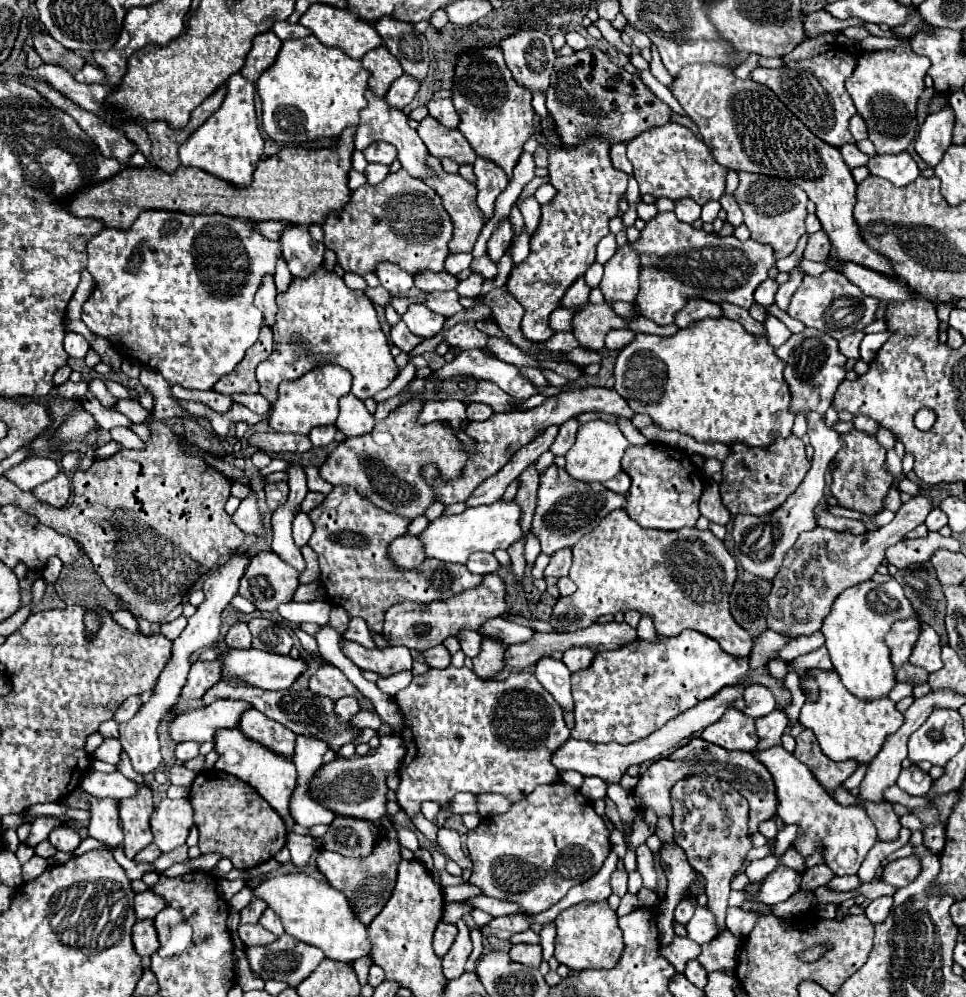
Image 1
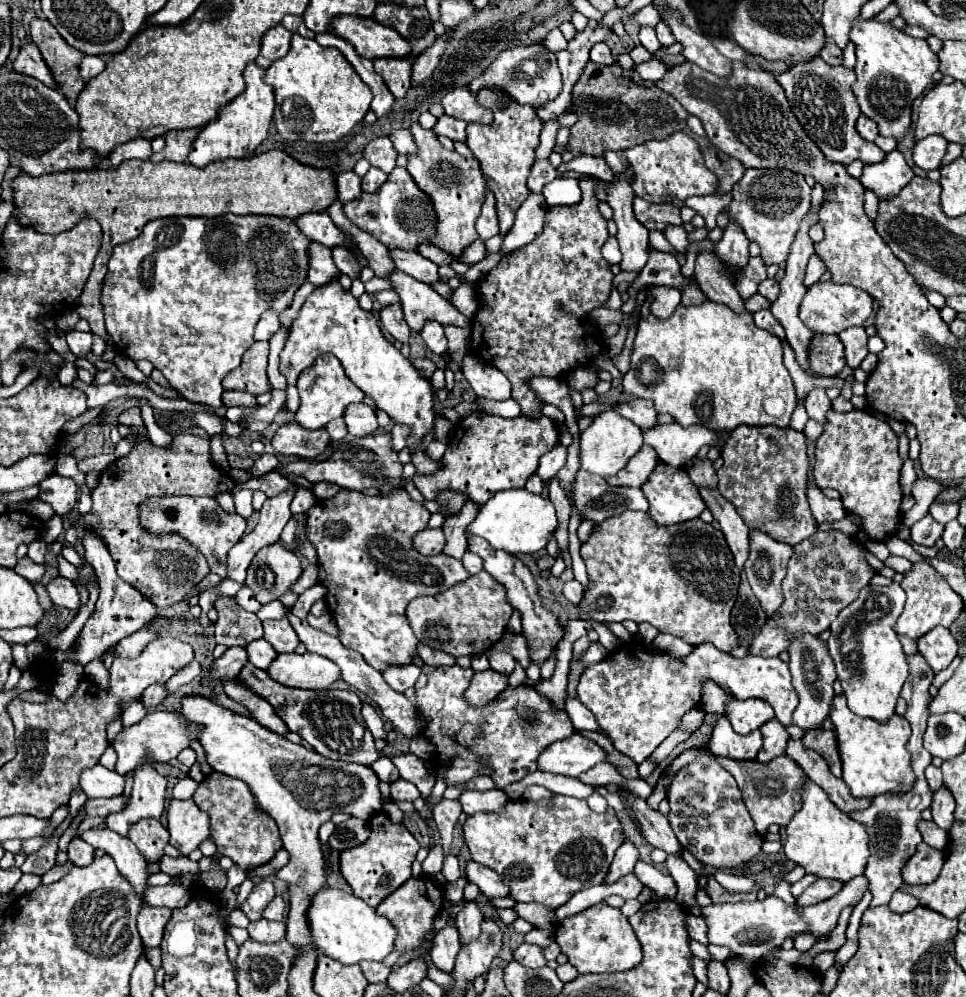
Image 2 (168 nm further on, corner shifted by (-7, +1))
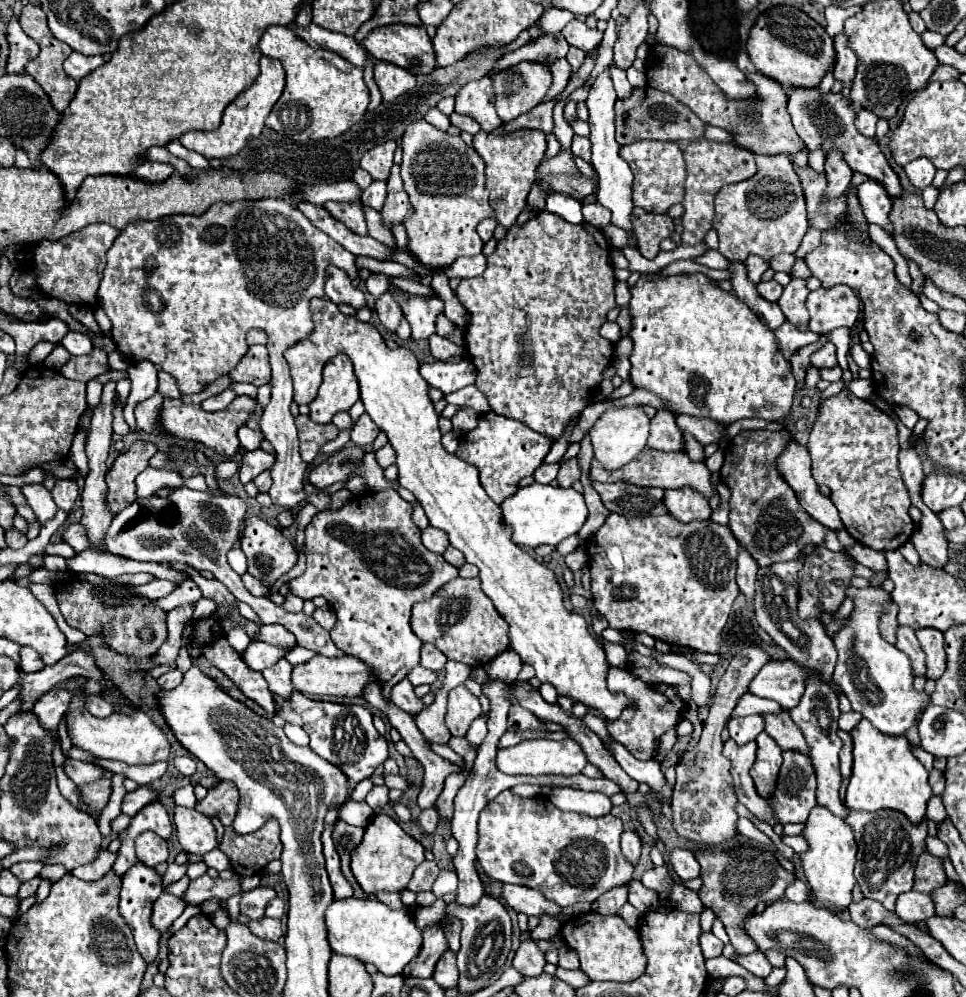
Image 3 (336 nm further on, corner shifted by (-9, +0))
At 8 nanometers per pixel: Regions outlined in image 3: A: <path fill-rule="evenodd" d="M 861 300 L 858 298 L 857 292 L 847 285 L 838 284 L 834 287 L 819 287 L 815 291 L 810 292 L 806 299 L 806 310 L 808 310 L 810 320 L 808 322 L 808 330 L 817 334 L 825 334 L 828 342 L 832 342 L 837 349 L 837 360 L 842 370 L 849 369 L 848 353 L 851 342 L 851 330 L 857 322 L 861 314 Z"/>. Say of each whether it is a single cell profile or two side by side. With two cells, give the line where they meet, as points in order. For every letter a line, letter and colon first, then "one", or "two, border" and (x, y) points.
A: two, border (851, 329), (840, 326), (824, 333)

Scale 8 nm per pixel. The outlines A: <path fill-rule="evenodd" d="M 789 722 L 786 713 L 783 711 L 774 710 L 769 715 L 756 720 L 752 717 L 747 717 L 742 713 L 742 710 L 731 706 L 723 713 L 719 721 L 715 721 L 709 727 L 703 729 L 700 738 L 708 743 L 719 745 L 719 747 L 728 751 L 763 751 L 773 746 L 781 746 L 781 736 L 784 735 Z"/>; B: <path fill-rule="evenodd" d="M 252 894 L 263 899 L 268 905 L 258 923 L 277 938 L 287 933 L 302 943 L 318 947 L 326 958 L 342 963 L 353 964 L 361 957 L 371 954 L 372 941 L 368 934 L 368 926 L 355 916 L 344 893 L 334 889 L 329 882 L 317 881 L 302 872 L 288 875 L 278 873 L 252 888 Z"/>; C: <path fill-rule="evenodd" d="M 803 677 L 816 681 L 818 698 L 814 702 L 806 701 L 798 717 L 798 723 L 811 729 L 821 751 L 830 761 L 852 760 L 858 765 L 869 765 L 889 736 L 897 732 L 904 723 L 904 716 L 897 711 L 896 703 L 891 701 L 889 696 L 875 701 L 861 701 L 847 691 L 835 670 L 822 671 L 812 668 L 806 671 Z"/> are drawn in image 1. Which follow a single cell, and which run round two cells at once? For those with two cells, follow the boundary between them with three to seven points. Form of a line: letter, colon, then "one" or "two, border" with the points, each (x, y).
A: two, border (756, 720), (755, 729), (758, 737), (756, 750)
B: two, border (267, 906), (279, 917), (285, 932)
C: one

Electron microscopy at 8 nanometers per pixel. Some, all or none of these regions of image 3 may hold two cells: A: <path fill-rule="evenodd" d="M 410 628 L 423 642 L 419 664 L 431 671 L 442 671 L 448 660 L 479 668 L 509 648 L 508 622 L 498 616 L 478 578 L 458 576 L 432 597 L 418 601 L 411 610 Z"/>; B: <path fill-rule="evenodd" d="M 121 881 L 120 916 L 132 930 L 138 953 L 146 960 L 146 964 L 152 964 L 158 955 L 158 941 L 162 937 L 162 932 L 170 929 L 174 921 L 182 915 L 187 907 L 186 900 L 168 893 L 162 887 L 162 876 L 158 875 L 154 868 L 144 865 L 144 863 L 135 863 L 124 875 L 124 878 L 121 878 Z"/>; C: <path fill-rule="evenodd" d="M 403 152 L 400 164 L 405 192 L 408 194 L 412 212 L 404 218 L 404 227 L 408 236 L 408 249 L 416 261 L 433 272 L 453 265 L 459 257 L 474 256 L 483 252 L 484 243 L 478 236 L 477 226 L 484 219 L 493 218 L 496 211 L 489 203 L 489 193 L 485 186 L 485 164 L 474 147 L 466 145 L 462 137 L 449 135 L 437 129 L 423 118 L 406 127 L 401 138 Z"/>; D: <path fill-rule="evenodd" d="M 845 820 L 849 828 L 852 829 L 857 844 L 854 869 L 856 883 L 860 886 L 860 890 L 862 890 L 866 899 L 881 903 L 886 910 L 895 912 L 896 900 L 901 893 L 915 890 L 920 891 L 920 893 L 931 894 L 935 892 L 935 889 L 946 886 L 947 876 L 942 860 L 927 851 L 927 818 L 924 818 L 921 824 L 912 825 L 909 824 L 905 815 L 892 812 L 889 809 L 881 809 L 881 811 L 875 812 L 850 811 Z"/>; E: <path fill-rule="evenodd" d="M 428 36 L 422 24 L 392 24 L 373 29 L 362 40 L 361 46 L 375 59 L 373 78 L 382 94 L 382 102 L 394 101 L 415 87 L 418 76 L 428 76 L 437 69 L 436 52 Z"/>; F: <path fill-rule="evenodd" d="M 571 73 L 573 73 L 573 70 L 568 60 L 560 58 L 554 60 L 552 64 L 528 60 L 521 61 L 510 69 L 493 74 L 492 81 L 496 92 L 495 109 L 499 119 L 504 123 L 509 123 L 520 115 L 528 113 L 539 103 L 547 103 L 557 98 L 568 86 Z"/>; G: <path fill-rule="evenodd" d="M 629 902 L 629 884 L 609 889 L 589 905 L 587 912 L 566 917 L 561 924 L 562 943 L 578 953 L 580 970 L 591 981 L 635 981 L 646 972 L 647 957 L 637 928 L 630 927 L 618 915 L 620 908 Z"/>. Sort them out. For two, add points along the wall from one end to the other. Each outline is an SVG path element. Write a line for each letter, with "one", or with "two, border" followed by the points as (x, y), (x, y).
A: two, border (423, 643), (433, 644), (448, 659)
B: two, border (164, 889), (153, 902), (150, 917), (151, 922), (161, 932)
C: one
D: two, border (926, 849), (915, 862), (913, 889)
E: two, border (375, 60), (385, 60), (396, 64), (417, 77)
F: two, border (549, 64), (551, 83), (539, 100), (540, 102)
G: two, border (588, 908), (604, 915), (617, 914)

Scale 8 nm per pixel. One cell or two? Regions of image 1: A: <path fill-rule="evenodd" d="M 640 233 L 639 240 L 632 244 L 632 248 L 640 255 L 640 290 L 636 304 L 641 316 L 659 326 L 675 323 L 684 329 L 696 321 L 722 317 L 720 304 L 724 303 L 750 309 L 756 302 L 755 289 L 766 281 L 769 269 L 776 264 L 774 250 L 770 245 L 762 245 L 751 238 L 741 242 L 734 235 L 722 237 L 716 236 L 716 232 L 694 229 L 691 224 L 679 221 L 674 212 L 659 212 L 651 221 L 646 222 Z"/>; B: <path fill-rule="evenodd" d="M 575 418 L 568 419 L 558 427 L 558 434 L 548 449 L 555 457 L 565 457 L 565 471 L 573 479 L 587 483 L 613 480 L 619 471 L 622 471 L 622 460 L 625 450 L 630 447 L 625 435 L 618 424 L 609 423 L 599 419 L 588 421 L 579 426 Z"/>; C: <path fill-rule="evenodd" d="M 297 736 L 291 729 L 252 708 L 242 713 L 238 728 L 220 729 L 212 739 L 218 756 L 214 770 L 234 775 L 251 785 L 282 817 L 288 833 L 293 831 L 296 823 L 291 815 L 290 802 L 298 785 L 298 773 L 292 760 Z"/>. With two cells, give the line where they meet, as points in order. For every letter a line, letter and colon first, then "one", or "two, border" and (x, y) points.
A: two, border (719, 304), (705, 299), (690, 298), (674, 315), (674, 322)
B: two, border (579, 426), (574, 440), (564, 456)
C: two, border (237, 728), (252, 740), (256, 740), (262, 745), (266, 745), (272, 750), (291, 758)

